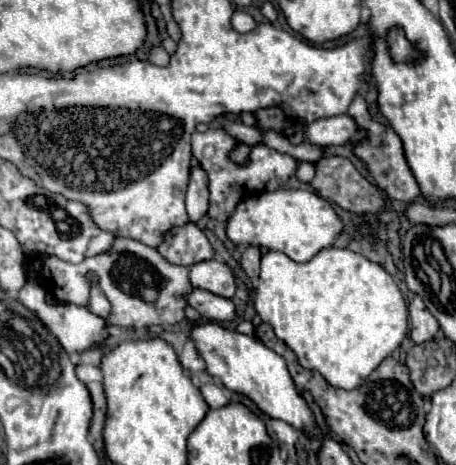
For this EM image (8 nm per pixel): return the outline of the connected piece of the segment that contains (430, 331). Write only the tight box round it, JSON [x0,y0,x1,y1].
[410,296,440,344]

